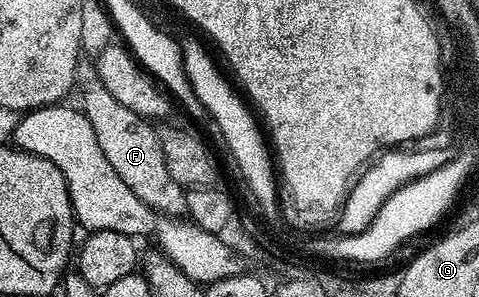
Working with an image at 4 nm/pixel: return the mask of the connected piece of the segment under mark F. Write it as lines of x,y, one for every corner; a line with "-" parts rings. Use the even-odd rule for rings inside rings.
82,58
77,61
76,83
79,92
81,88
79,107
91,122
95,138
99,138
99,150
103,150
107,162
111,162
111,170
115,170
115,174
119,174
119,178
127,182
127,187
135,194
135,198
142,200
148,208
154,208
156,212
166,216
184,217
186,189
171,178
158,129
146,117
135,114
135,110
127,110
127,106
121,105
107,91
92,59

